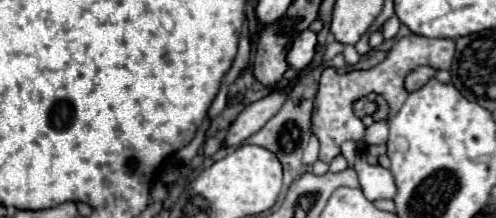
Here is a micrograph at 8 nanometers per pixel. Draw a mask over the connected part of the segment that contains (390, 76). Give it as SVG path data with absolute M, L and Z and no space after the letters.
M410 35L400 41L388 51L388 57L378 63L376 67L368 71L350 71L350 73L336 73L334 67L326 67L320 75L320 87L316 95L316 111L312 117L312 131L316 133L320 141L320 159L324 163L330 163L336 155L340 155L340 143L352 139L360 143L360 139L366 139L368 145L378 145L386 143L388 139L388 123L372 123L370 129L362 125L358 117L352 113L352 103L354 99L360 99L372 91L380 93L386 97L390 103L390 115L396 115L402 103L408 97L408 91L404 89L404 75L418 65L432 65L436 69L450 69L454 57L454 41L452 39L428 39L420 35Z

